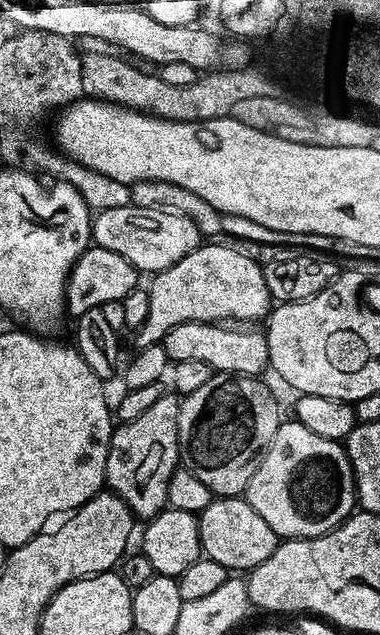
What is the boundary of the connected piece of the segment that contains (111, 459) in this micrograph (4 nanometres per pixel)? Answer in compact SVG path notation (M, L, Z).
M164 395L143 415L124 421L112 432L107 456L106 488L127 504L136 518L156 517L167 505L169 479L174 475L179 460L178 396Z

